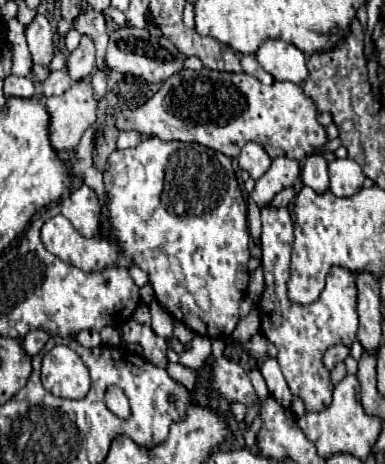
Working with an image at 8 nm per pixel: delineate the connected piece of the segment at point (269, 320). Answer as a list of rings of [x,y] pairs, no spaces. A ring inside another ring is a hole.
[[[261,209],[263,221],[263,271],[265,271],[265,291],[261,297],[261,333],[277,347],[277,361],[283,369],[285,381],[293,395],[301,397],[307,411],[321,411],[331,403],[333,385],[329,381],[329,371],[323,365],[323,353],[331,345],[351,347],[357,335],[357,287],[351,271],[343,267],[333,267],[331,277],[317,301],[309,305],[287,303],[287,263],[291,259],[293,243],[293,219],[289,209]]]

